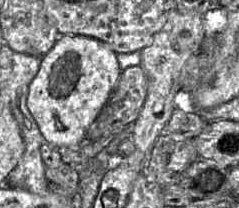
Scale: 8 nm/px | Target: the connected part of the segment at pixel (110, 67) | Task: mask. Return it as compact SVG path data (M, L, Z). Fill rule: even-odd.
M59 35L53 47L41 58L40 68L30 83L26 101L45 142L58 149L79 145L114 91L120 73L117 53L108 44L86 36Z

